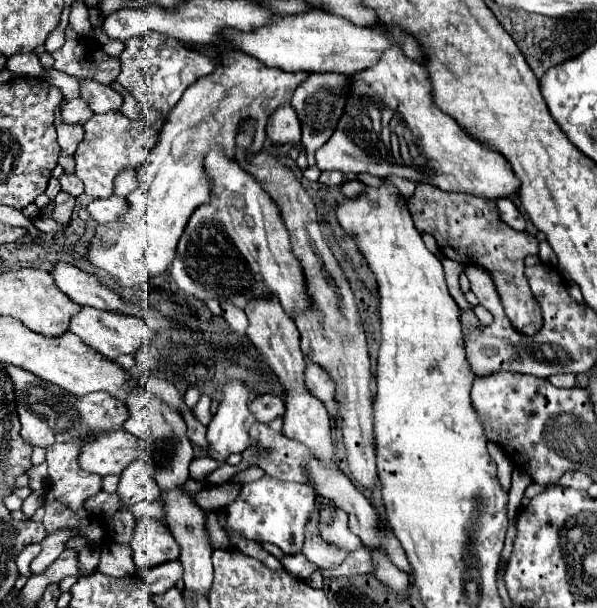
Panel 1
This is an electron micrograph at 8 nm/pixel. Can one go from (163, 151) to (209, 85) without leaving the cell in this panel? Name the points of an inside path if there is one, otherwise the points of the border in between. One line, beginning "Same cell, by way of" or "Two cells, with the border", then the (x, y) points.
Same cell, by way of (165, 145), (185, 116)

